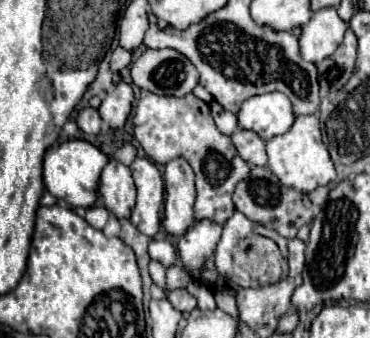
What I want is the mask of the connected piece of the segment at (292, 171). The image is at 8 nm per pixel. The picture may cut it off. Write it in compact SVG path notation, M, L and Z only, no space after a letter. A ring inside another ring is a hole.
M298 115L288 133L272 137L266 143L266 155L268 155L268 169L282 181L282 185L294 187L300 193L310 193L316 187L328 185L330 181L336 179L330 155L322 145L322 135L316 115Z

